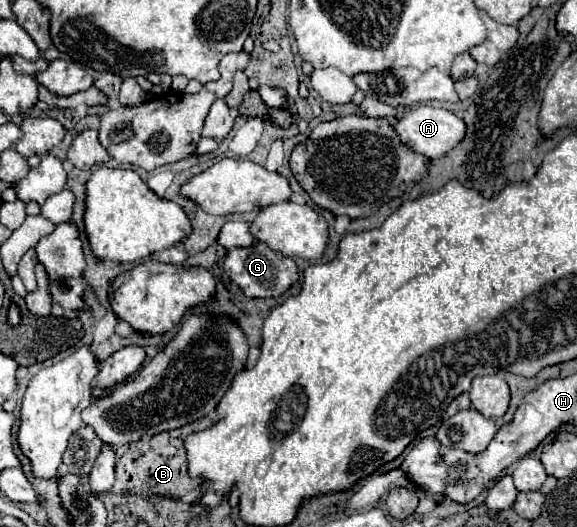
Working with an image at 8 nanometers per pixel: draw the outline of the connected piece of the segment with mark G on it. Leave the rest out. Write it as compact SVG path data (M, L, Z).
M262 241L254 243L252 247L230 249L226 255L224 271L232 277L234 283L238 283L238 287L244 291L246 297L280 297L298 279L298 267L296 267L294 259L272 251Z

